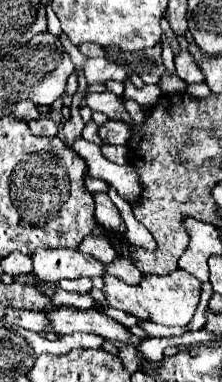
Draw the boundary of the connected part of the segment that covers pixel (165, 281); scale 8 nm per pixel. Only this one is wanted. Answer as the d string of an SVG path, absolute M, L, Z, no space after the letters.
M176 270L174 276L144 276L142 284L138 286L128 286L118 278L104 274L104 294L110 306L124 310L126 314L132 314L140 320L150 320L164 326L188 326L200 302L200 292L202 284L198 278L184 270Z

